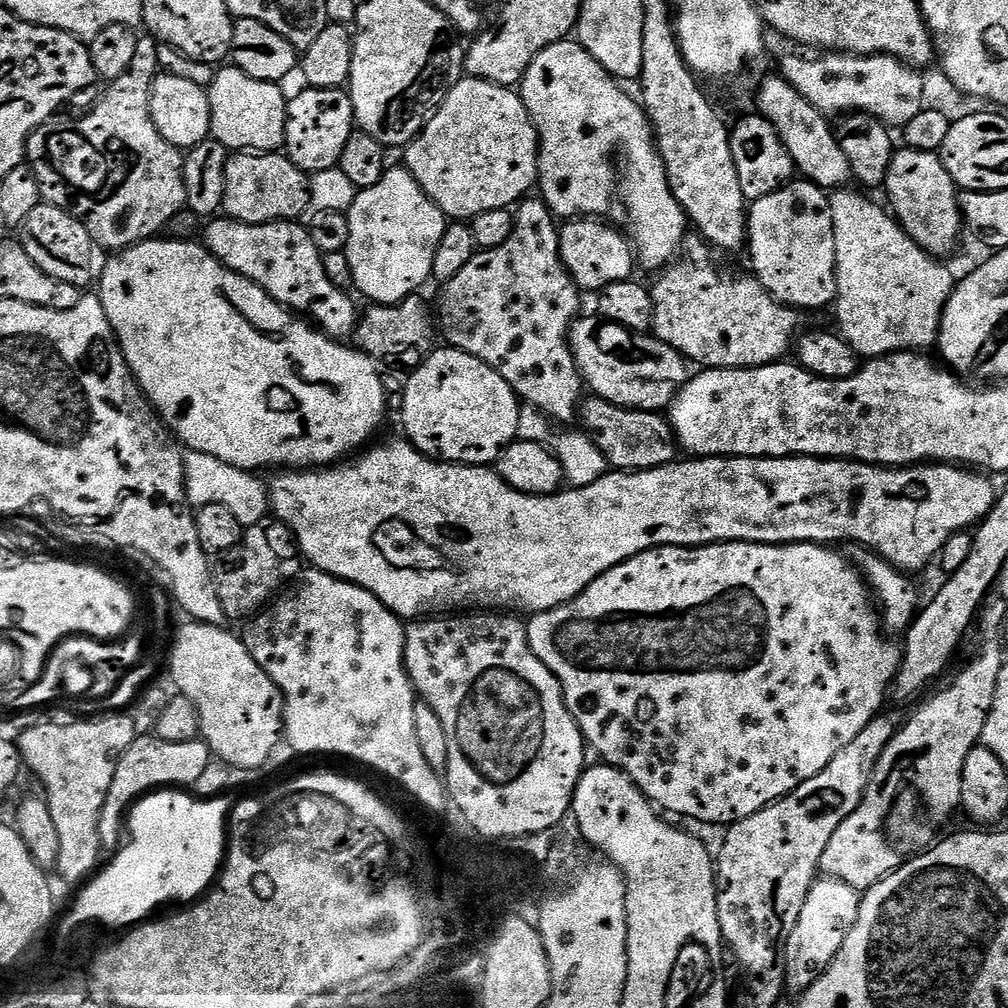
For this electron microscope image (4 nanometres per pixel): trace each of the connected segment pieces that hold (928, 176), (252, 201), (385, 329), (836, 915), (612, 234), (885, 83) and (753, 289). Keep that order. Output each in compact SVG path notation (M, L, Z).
M904 146L893 151L888 177L884 183L888 200L892 203L894 219L904 233L929 256L948 258L960 240L960 228L965 227L960 215L960 201L956 183L935 152L919 152Z
M238 152L229 155L226 162L226 190L224 191L223 215L229 220L240 220L244 224L274 224L278 220L296 222L300 215L308 212L310 202L310 176L300 171L284 154L257 154Z
M419 295L409 296L398 305L371 305L369 311L361 317L354 333L355 341L360 350L371 356L377 363L396 370L411 372L429 355L434 342L434 320Z
M820 878L813 884L802 906L802 914L798 914L796 928L790 934L786 945L784 983L789 993L807 991L820 977L820 973L827 970L858 918L861 899L861 893L846 886L846 882L841 880Z
M572 218L560 228L560 257L577 288L585 293L599 293L614 282L631 280L634 276L634 249L629 237L604 223L608 222L600 218Z
M771 30L765 31L764 50L780 67L778 72L784 81L794 86L810 106L825 114L863 114L875 116L889 126L903 126L925 107L923 75L893 56L853 56L830 51L805 54L786 34Z
M711 251L692 252L689 256L681 255L659 273L656 285L651 285L652 315L651 331L657 340L668 344L685 361L706 368L760 368L763 364L775 364L783 361L784 356L793 351L797 339L796 327L800 324L801 313L795 308L780 303L768 293L755 275L720 276L712 265Z

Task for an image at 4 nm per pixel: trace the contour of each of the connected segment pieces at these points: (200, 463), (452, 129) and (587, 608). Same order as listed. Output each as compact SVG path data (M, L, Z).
M189 451L184 458L184 485L189 505L201 508L207 504L224 504L245 526L262 522L270 516L269 485L256 476L259 475L247 468L229 468L226 462L212 460L210 454Z
M462 78L432 113L420 135L403 149L403 163L424 193L456 222L471 221L486 210L511 209L533 191L540 171L540 137L532 124L519 91L488 80Z
M736 540L733 544L702 544L699 548L673 548L671 546L652 548L648 552L640 552L637 556L631 556L625 564L619 564L606 570L606 574L590 582L590 586L586 586L586 590L582 590L582 594L578 594L570 602L554 610L535 613L526 624L528 641L537 658L551 670L554 678L558 678L560 689L564 692L564 701L570 714L576 719L580 733L584 735L587 744L595 745L596 749L599 749L603 763L626 773L642 789L649 801L665 813L673 812L676 816L689 816L690 819L701 820L704 824L724 824L723 826L739 824L740 821L750 818L755 812L762 811L769 804L774 804L782 797L789 796L795 788L802 786L802 782L814 778L814 774L826 770L830 758L834 758L834 754L838 754L842 746L854 742L854 738L858 738L858 734L862 734L862 730L870 726L874 717L885 711L884 703L890 700L890 693L896 683L896 675L899 674L900 666L904 662L901 645L887 640L887 638L892 638L882 631L881 613L870 595L870 589L863 575L854 567L853 561L851 564L842 553L836 551L840 550L823 544L747 544L741 540Z

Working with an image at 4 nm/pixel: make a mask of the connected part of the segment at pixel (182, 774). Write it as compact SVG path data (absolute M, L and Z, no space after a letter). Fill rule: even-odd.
M156 735L141 736L126 749L114 770L114 782L110 782L110 794L106 794L106 806L102 806L100 819L100 847L112 854L121 847L122 821L130 805L153 790L169 786L192 786L198 782L210 761L210 749L203 739L190 742L166 742Z

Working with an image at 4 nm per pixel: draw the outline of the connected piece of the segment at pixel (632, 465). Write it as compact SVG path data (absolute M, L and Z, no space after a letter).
M595 394L589 395L582 404L583 427L587 429L593 440L602 450L602 454L608 459L613 469L622 472L645 472L651 468L665 468L668 464L677 463L678 441L672 425L667 419L663 420L660 412L643 412L641 408L624 408L621 404L612 404Z

